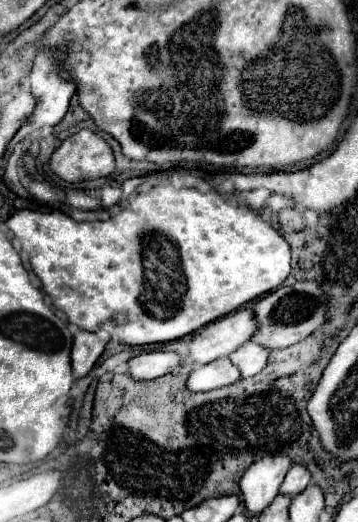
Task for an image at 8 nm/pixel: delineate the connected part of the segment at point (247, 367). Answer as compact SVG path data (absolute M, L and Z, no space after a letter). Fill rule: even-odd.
M253 342L253 344L243 344L241 348L237 348L229 356L229 360L241 370L243 378L249 378L265 368L265 362L269 360L269 352L271 352L269 348Z

